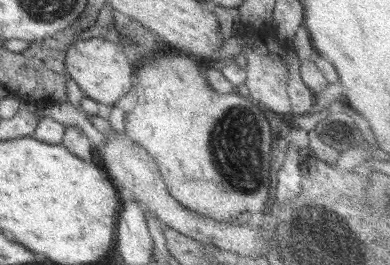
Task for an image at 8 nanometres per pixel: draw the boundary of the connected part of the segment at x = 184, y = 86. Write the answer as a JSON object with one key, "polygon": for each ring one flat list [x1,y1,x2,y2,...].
{"polygon":[[171,48,169,51,156,55,150,61,144,61,142,64,136,63,135,72,138,83,132,88,135,91,135,95,137,95,137,102,133,109,125,114,125,134,153,156,153,160,159,164,159,172,161,172,161,175,164,175,161,178,163,178,169,194,183,207,218,222,243,224,248,221,253,213,263,211,263,207,265,207,265,203,269,199,269,193,267,193,269,191,269,151,271,151,271,142,273,141,269,122,263,115,263,108,249,97,243,97,237,92,222,94,213,90,211,84,207,82,207,78,205,78,203,73,203,67,200,64,198,58,191,57,188,54,181,54]]}

